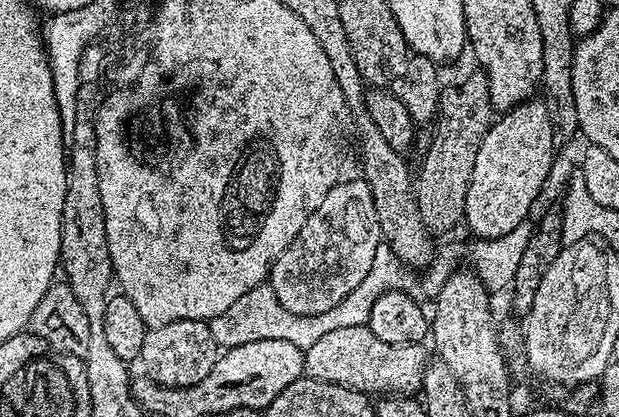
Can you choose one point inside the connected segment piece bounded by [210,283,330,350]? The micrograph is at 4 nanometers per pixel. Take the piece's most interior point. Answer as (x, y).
(256, 316)

